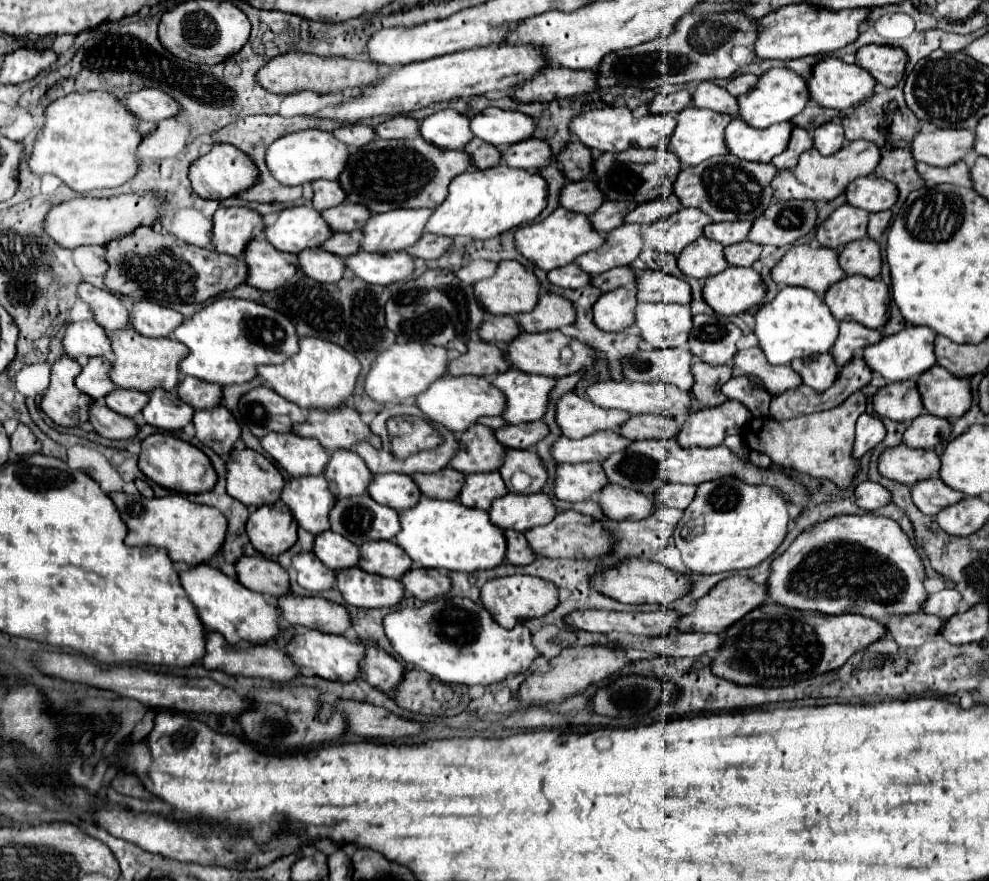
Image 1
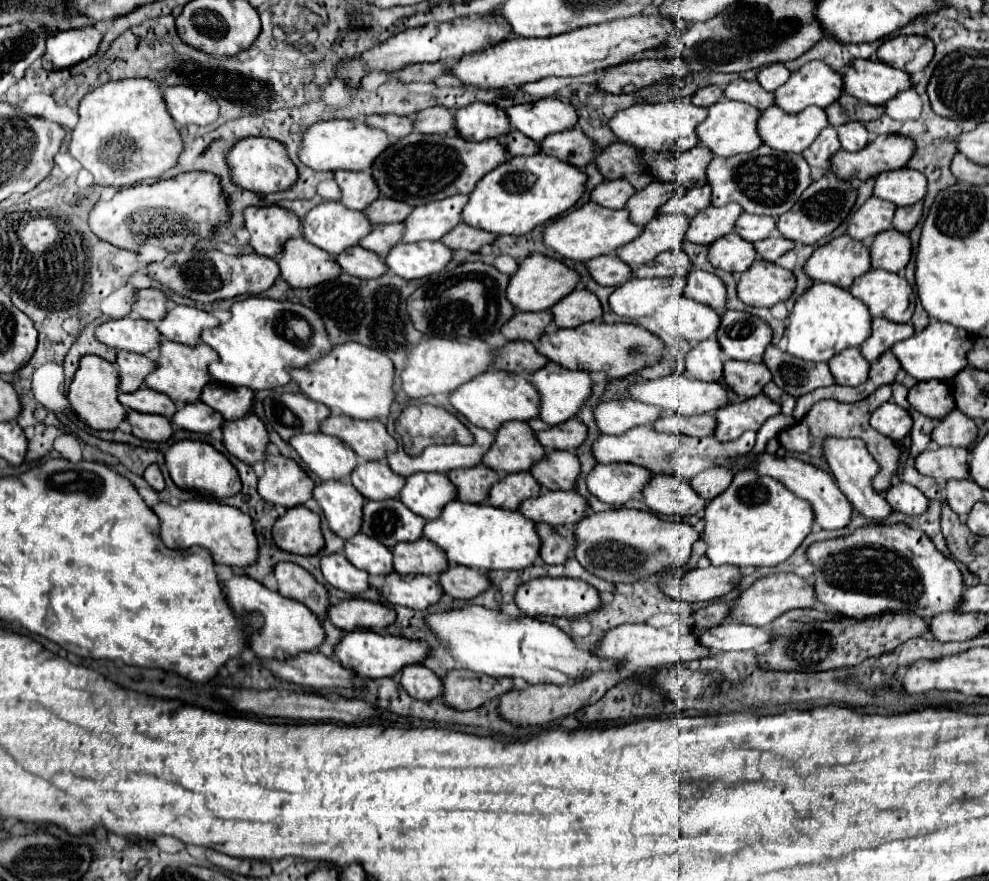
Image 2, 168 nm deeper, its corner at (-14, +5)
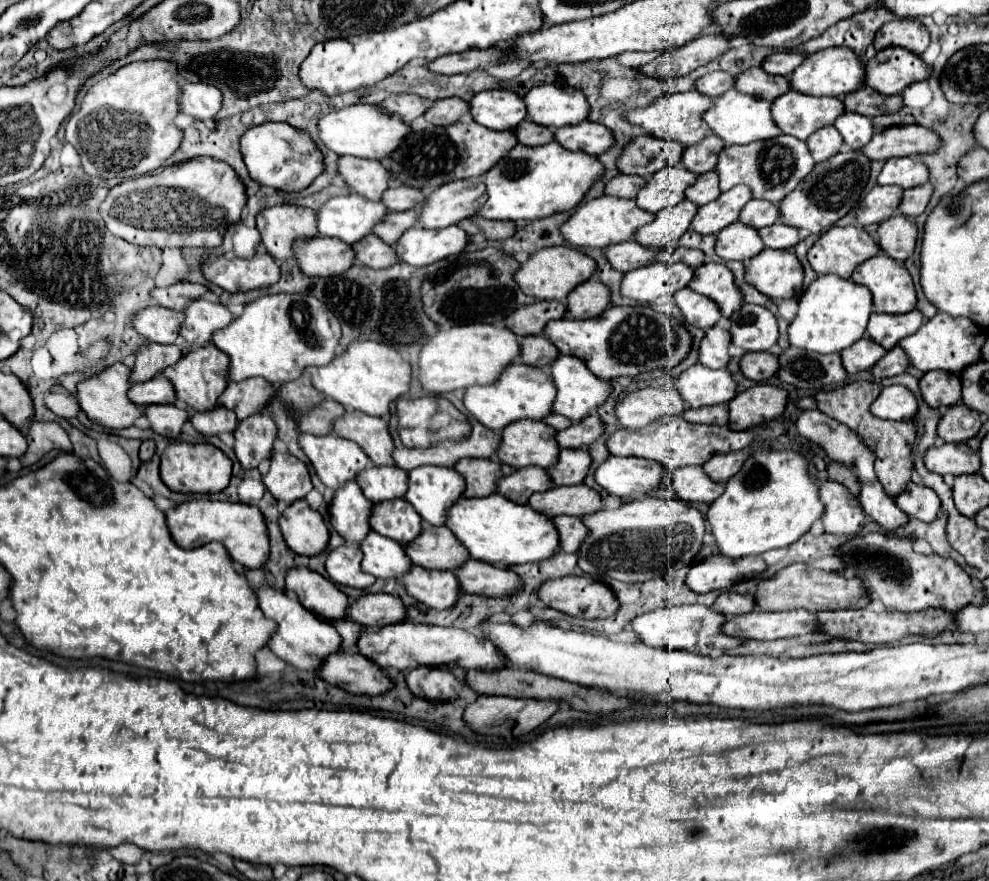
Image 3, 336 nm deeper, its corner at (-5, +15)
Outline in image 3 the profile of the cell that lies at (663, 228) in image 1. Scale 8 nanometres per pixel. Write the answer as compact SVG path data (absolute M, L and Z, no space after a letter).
M735 186L723 192L717 200L699 208L691 224L693 230L699 234L717 234L725 226L739 220L739 212L751 198L751 188L747 186Z

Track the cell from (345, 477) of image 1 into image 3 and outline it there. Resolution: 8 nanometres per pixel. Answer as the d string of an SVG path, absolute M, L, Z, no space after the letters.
M369 466L359 472L357 484L361 486L363 494L375 504L379 500L395 500L403 498L403 492L407 492L407 472L397 466Z

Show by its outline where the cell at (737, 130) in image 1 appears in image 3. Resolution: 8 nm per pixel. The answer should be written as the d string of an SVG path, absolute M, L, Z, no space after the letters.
M795 90L779 96L773 104L773 118L781 132L799 140L807 140L815 130L831 126L841 114L845 114L845 106L839 98L817 98Z

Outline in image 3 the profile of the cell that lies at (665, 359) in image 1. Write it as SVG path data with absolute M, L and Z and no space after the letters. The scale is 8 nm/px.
M713 326L707 330L701 346L699 346L699 362L707 368L725 368L731 360L729 356L731 346L731 332Z

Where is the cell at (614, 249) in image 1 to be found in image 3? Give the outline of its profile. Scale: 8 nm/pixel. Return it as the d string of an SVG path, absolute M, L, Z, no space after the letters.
M683 200L683 204L665 208L655 214L653 222L639 228L633 240L651 248L675 246L679 238L691 228L691 220L695 218L697 210L699 206L691 204L691 200Z

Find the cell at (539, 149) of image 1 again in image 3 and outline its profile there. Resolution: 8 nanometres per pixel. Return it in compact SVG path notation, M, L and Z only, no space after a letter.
M589 120L575 126L555 128L555 140L567 150L583 150L593 156L607 152L615 144L615 136L607 126Z

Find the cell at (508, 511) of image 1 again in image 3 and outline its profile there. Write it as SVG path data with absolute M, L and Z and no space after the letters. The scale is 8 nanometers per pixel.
M585 484L557 486L547 492L537 492L529 498L529 506L547 516L587 516L603 508L601 494Z

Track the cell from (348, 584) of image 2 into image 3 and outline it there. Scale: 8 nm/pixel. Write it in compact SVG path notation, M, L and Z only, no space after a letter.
M339 546L327 556L327 574L335 584L351 588L369 588L375 582L375 576L361 572L363 552L359 546Z

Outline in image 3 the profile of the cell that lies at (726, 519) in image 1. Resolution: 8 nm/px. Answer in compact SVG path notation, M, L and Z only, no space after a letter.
M755 448L741 472L737 472L709 512L707 520L721 554L731 558L757 556L799 540L825 512L819 498L819 484L809 474L809 460L797 450Z

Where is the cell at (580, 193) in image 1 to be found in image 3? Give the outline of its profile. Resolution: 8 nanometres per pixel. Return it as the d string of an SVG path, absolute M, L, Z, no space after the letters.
M619 174L615 176L607 188L605 194L617 196L617 198L637 198L637 192L647 184L645 178L641 176L629 176L629 174Z

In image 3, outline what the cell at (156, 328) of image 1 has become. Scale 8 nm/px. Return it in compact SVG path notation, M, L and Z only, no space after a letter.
M195 300L185 308L185 322L181 326L181 336L191 348L199 348L211 342L213 332L225 328L235 314L231 314L223 304L209 300Z

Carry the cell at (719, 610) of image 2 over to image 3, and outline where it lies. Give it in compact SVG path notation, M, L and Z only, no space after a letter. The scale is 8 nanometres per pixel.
M723 592L717 602L715 608L721 614L727 614L727 618L735 616L735 614L747 614L751 610L755 610L755 596L753 594L737 594L737 592Z

